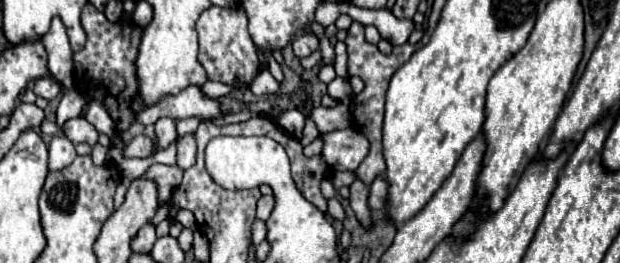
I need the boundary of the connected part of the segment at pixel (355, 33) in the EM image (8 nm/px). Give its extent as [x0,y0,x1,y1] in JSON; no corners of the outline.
[346,23,420,185]

